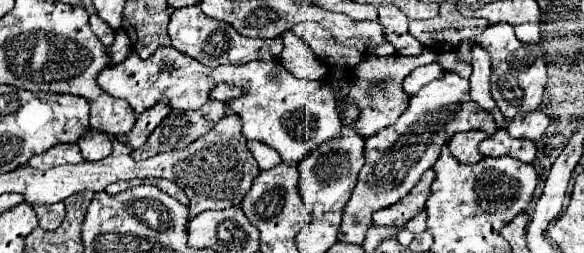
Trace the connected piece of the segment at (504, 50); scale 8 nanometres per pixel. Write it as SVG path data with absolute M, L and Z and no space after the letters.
M507 23L489 25L473 41L481 43L491 53L493 75L491 75L491 95L507 119L513 119L517 113L535 111L541 105L543 89L547 81L547 63L537 51L537 45L527 45L519 41L513 33L513 27Z

